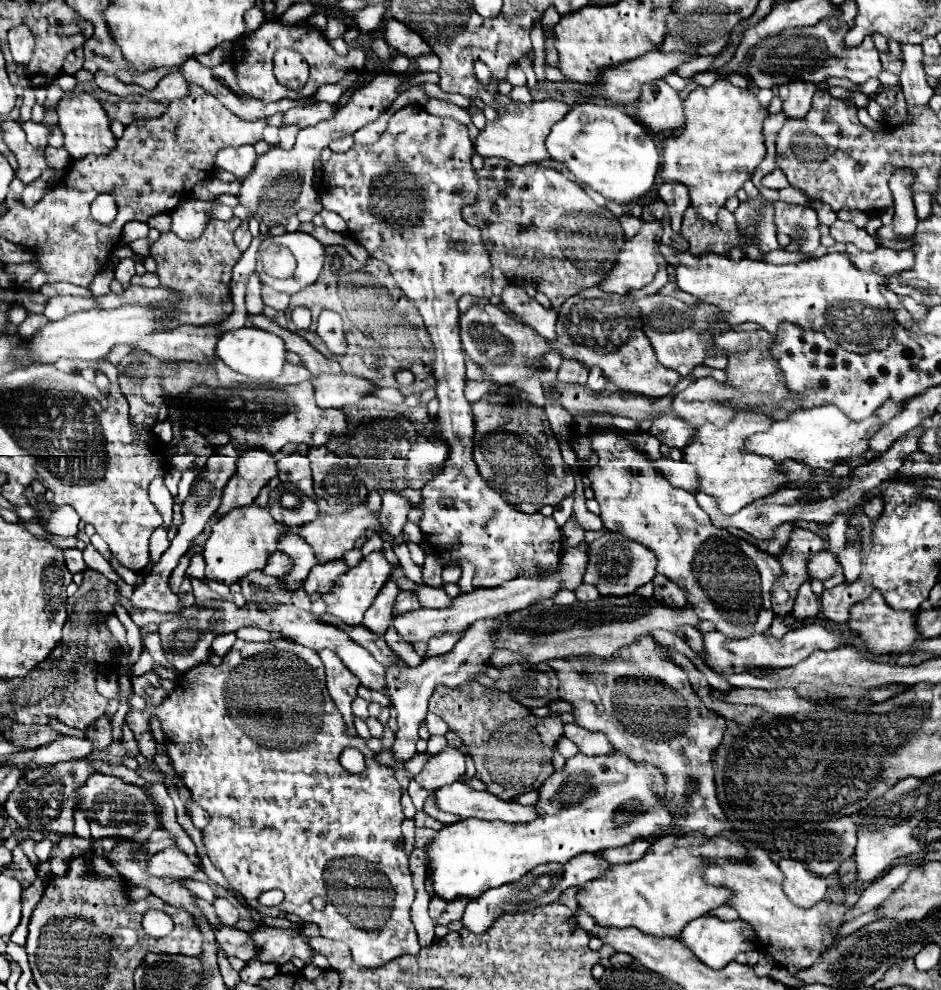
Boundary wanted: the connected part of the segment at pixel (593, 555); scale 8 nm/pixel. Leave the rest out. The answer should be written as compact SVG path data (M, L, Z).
M615 536L607 542L607 546L603 546L603 540L607 538L599 538L593 544L589 544L589 562L587 562L587 570L583 574L583 582L593 584L601 596L625 596L625 594L633 594L639 586L647 584L653 580L655 566L657 566L657 556L653 550L627 540L623 536Z

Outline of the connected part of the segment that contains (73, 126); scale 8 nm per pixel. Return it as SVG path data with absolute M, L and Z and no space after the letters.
M71 92L69 96L57 102L55 110L59 116L59 128L65 136L65 148L71 154L71 158L77 160L87 154L99 156L99 154L107 154L113 148L115 136L109 130L109 118L91 92Z

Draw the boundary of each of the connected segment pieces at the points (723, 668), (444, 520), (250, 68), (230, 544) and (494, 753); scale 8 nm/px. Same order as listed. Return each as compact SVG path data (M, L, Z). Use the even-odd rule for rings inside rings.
M805 624L805 626L799 626L795 630L789 630L783 638L775 638L771 632L765 632L765 634L753 634L749 638L741 638L741 640L731 640L715 630L715 632L705 634L703 644L705 644L705 650L701 654L701 660L717 676L727 680L733 674L755 670L755 668L779 670L779 668L795 666L795 664L803 662L815 650L835 650L839 646L845 646L845 640L841 638L841 634L831 632L821 624Z
M405 106L405 108L401 108L401 110L397 110L393 116L391 116L391 120L389 120L389 126L387 126L387 130L381 134L381 138L379 138L379 142L377 144L373 144L373 146L367 146L367 148L351 148L349 152L345 152L345 154L333 154L331 156L331 160L323 166L323 176L321 176L321 204L323 204L323 208L325 210L331 210L331 212L337 212L345 222L347 222L347 228L349 228L349 234L371 254L371 258L377 258L377 260L383 260L387 266L389 266L389 270L391 270L391 274L393 274L393 278L395 278L395 282L397 282L397 286L405 292L405 296L409 296L415 304L417 304L417 308L419 308L419 312L421 312L421 316L423 316L423 320L425 320L425 326L427 326L427 332L429 332L429 336L431 336L431 340L433 340L433 346L435 346L435 362L433 362L433 376L435 376L435 380L437 380L437 398L439 398L439 414L437 414L437 432L439 432L439 436L441 436L441 440L445 440L447 444L449 444L449 458L447 458L447 462L445 462L445 468L443 468L443 472L439 474L439 476L435 476L431 482L427 482L425 486L423 486L423 490L421 490L421 494L423 494L423 502L421 502L421 508L423 508L423 518L421 518L421 522L419 522L419 528L421 528L421 532L425 534L425 540L435 548L435 554L439 554L441 558L445 558L445 560L469 560L473 566L475 566L475 578L473 578L473 586L475 588L493 588L493 586L501 586L503 582L507 582L507 580L511 580L511 578L515 578L517 574L519 574L519 570L529 570L529 572L537 572L537 566L543 566L545 570L555 570L555 566L557 566L557 562L559 562L559 556L561 556L561 550L559 550L559 526L555 524L555 520L551 518L551 516L545 516L545 520L543 520L543 514L541 512L535 512L535 514L525 514L525 512L521 512L521 510L517 510L517 508L513 508L513 506L509 506L503 498L501 498L501 494L499 492L495 492L493 488L489 488L489 484L481 478L481 474L479 474L479 470L477 470L477 464L475 464L475 460L473 460L473 414L471 414L471 404L465 400L465 396L463 396L463 388L465 388L465 352L463 352L463 348L461 348L461 338L459 338L459 310L457 310L457 300L463 296L463 294L471 294L471 296L477 296L477 298L491 298L493 294L491 294L491 272L493 272L493 266L491 266L491 254L489 254L489 250L487 250L487 246L483 244L483 240L481 240L481 230L477 228L477 226L471 226L471 224L467 224L465 220L463 220L463 216L461 216L461 208L463 206L471 206L471 204L475 204L477 202L477 192L479 192L479 180L477 180L477 174L475 174L475 170L473 170L473 166L471 166L471 156L473 156L473 144L471 144L471 140L469 140L469 130L467 130L467 126L463 126L463 124L459 124L457 120L453 120L453 118L439 118L439 116L433 116L433 114L429 114L427 110L423 110L423 108L419 108L419 106ZM387 190L397 190L397 192L393 192L393 194L397 194L395 198L387 198L387 200L383 200L385 196L385 192Z
M269 20L263 22L255 32L241 36L241 40L233 42L233 64L235 64L235 72L237 72L237 80L241 90L245 90L249 96L255 96L263 102L275 102L281 98L295 98L295 94L287 88L283 88L281 84L277 84L275 76L273 76L273 54L275 50L281 47L297 50L303 54L305 62L311 68L311 76L305 84L305 88L301 90L303 96L313 96L317 92L319 86L323 84L337 84L341 82L347 74L351 72L361 72L365 68L367 62L367 54L369 50L365 46L351 46L347 56L339 56L327 42L327 38L313 30L309 24L283 25L277 20Z
M253 502L251 506L231 510L229 514L221 516L215 522L211 536L205 542L205 550L203 550L203 558L207 564L205 578L229 586L253 570L263 570L269 556L279 550L277 548L279 538L287 530L289 530L289 526L285 526L269 516L269 506L257 506Z
M467 682L457 688L437 686L429 700L437 700L437 706L431 710L447 722L449 730L461 736L475 762L477 778L489 786L491 794L513 800L523 792L537 790L553 774L551 750L563 736L561 714L553 712L547 718L537 718L513 698L487 690L479 682Z

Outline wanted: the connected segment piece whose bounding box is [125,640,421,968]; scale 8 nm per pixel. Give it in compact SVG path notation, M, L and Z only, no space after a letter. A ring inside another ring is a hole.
M237 640L233 644L233 648L223 656L223 662L219 666L213 666L211 662L203 662L197 664L195 668L191 668L187 674L181 674L175 680L175 692L171 696L167 696L167 700L161 706L147 706L145 712L139 710L131 710L131 714L125 718L127 726L131 728L131 732L135 734L135 740L139 744L139 752L151 760L155 756L155 740L151 736L151 726L149 726L149 718L157 716L157 720L161 722L161 728L165 732L165 750L167 756L171 758L171 764L177 772L177 776L183 780L183 784L189 788L191 798L203 806L211 820L209 824L203 828L203 844L207 848L207 856L213 862L213 866L217 870L221 870L225 874L225 878L229 880L229 884L233 886L235 892L239 892L249 906L253 906L259 913L277 917L278 908L281 912L291 912L297 914L303 922L313 922L319 926L321 936L325 938L333 938L333 940L341 940L349 946L353 960L359 966L367 966L367 968L377 968L397 956L403 954L417 954L419 952L419 942L417 942L417 932L413 928L413 922L409 918L409 910L411 904L415 900L415 886L413 886L413 874L409 868L409 856L405 854L405 850L397 844L399 836L401 836L401 822L405 820L403 810L401 810L401 786L395 780L395 772L389 766L383 766L375 760L375 752L371 748L367 748L367 740L363 740L361 736L351 736L347 734L347 724L343 722L337 706L333 704L331 696L327 694L325 688L325 672L321 668L321 660L317 656L317 652L303 648L299 644L291 644L285 640L271 640L271 642L243 642ZM347 746L355 746L359 748L365 758L367 758L367 770L363 774L349 774L341 764L339 764L339 754L343 748ZM279 888L285 892L285 900L283 904L277 907L262 906L257 902L259 894L263 890L273 890ZM321 896L325 898L325 908L323 910L315 910L311 906L311 898Z

